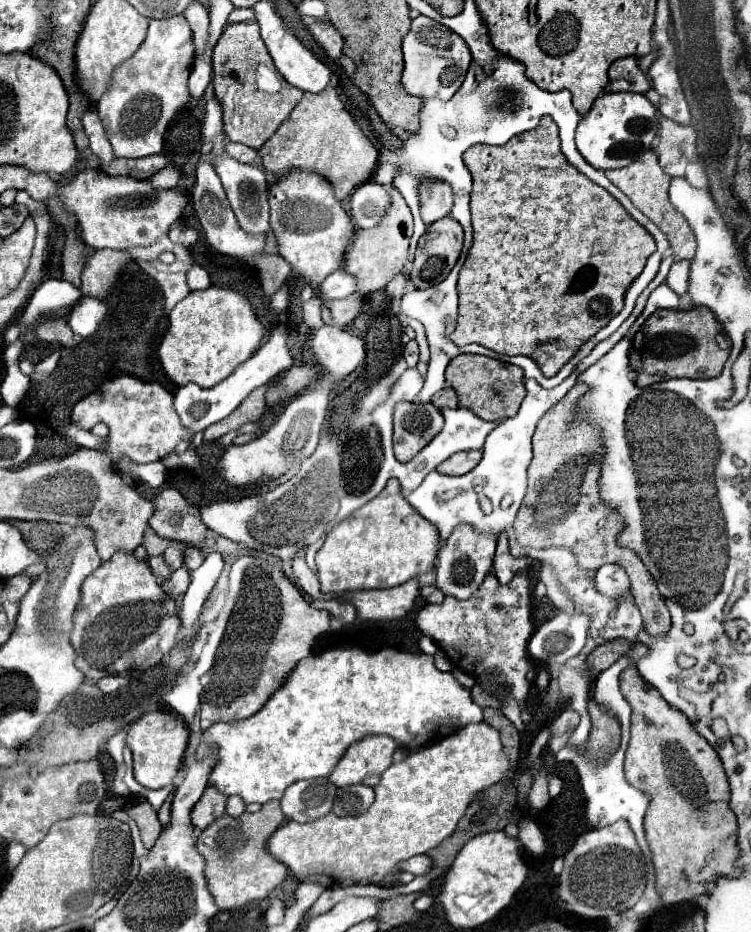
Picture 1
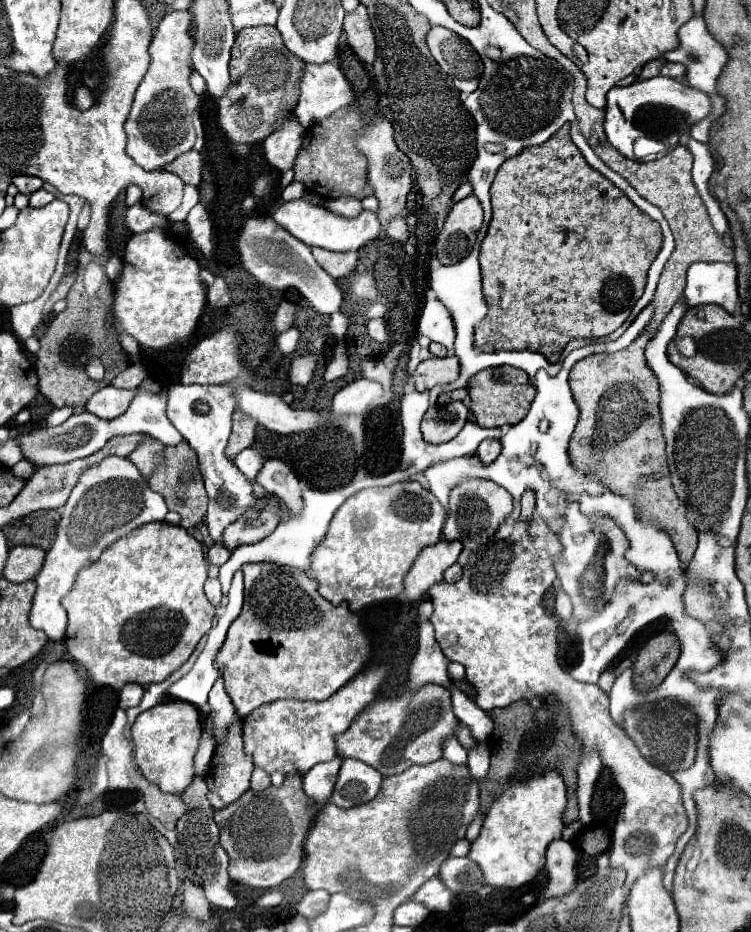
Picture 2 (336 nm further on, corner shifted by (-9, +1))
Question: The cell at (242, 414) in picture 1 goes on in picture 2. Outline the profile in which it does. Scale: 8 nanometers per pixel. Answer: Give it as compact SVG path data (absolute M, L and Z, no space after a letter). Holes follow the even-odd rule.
M234 412L232 434L226 446L226 456L234 460L238 452L242 452L244 448L248 448L254 442L254 436L256 436L256 422L248 420L248 416L242 416L242 412Z

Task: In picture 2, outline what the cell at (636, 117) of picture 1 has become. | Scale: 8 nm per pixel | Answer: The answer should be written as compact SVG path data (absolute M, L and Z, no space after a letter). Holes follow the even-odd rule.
M654 76L624 88L614 86L606 98L608 102L606 102L604 132L608 142L626 158L636 158L634 142L636 138L642 136L668 142L672 148L678 146L680 136L688 134L696 122L700 122L712 112L712 102L702 90L666 76Z

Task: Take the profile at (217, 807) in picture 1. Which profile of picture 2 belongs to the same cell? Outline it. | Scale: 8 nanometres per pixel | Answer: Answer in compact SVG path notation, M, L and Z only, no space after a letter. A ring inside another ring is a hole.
M234 720L224 736L224 740L216 746L216 752L212 756L210 768L206 772L206 784L208 784L208 794L206 798L210 800L210 804L214 806L214 810L220 810L228 804L232 804L234 800L238 800L248 788L250 788L250 774L254 770L252 764L252 756L246 754L244 750L244 740L242 740L242 720Z

